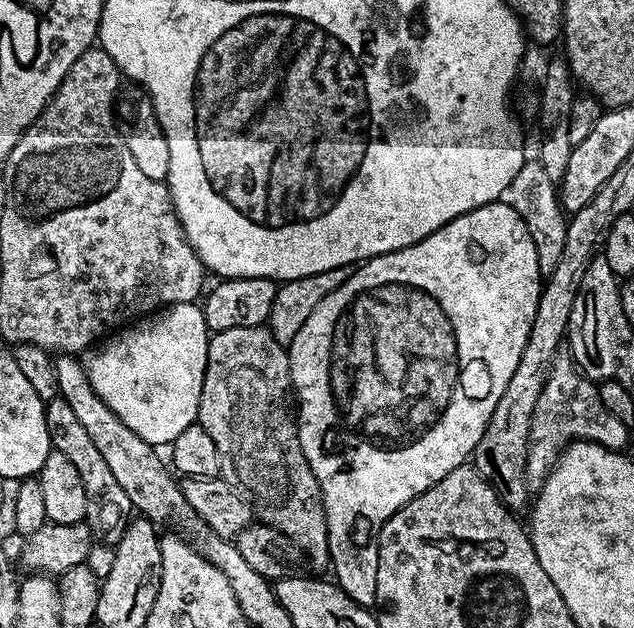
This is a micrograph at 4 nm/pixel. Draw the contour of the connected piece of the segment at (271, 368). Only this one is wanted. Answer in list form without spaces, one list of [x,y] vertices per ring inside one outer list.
[[[255,325],[254,327],[230,327],[230,331],[222,331],[221,333],[212,333],[206,341],[206,360],[204,363],[204,382],[202,383],[202,395],[196,406],[196,415],[198,423],[206,431],[206,435],[210,435],[210,439],[214,439],[214,447],[218,447],[220,452],[220,476],[224,478],[226,483],[230,483],[230,487],[234,487],[234,491],[238,491],[238,495],[242,495],[242,499],[246,499],[246,503],[252,507],[252,516],[261,525],[273,525],[278,531],[282,531],[282,535],[286,535],[297,547],[300,548],[301,554],[316,569],[327,570],[330,562],[328,559],[328,528],[326,527],[326,515],[324,514],[324,500],[320,494],[320,484],[314,475],[314,471],[310,471],[310,463],[306,459],[306,455],[300,446],[300,435],[298,425],[295,420],[288,418],[288,413],[284,410],[284,396],[290,393],[290,378],[288,376],[288,350],[285,346],[279,345],[274,339],[274,335],[264,325]]]

